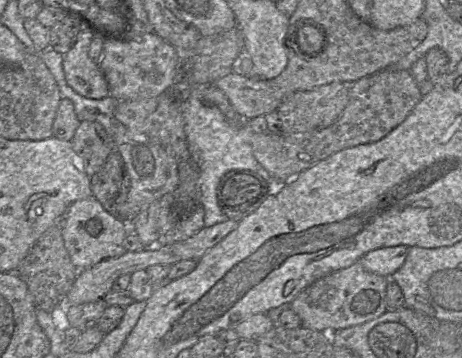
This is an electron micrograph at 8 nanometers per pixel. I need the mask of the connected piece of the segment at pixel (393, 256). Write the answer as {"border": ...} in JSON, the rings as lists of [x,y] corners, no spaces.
{"border":[[[404,245],[375,249],[358,261],[366,271],[389,278],[404,263],[407,249]]]}

